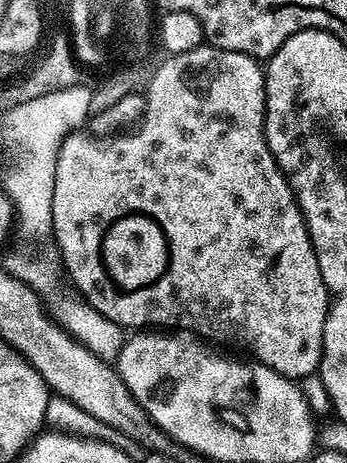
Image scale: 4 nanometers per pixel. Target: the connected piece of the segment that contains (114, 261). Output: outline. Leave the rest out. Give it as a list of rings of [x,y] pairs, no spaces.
[[[137,216],[117,222],[109,236],[105,236],[101,230],[97,258],[103,278],[109,280],[115,296],[131,298],[137,292],[151,292],[151,286],[157,286],[163,280],[165,262],[173,250],[173,242],[165,228],[167,226],[163,226],[161,222],[153,222],[149,216]]]

